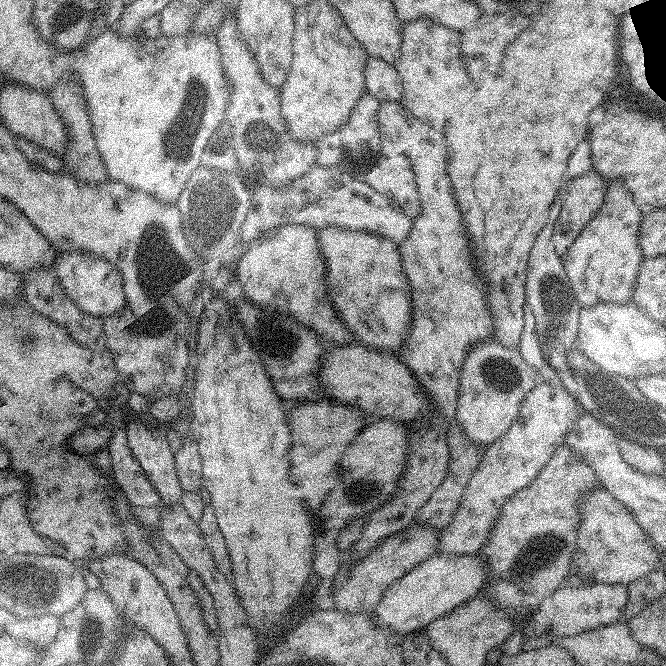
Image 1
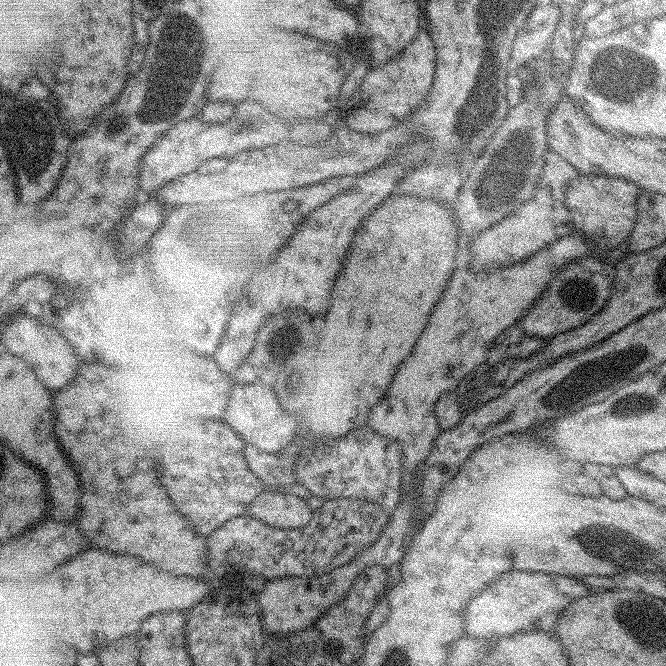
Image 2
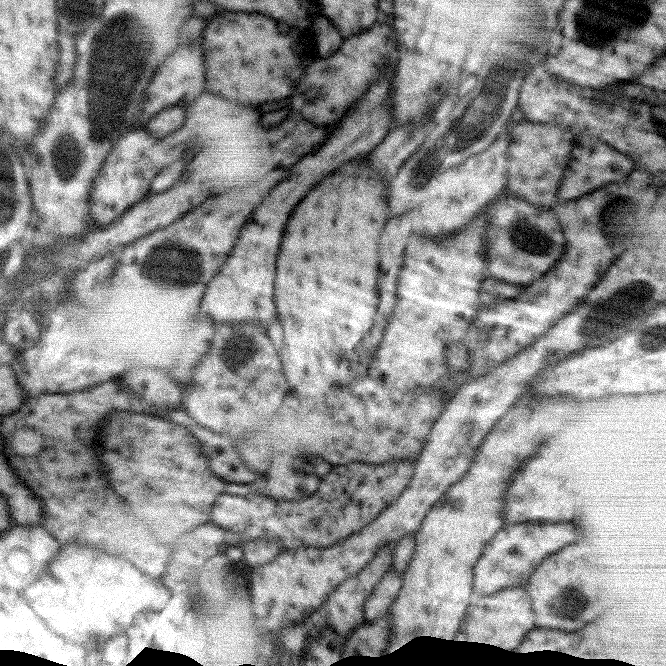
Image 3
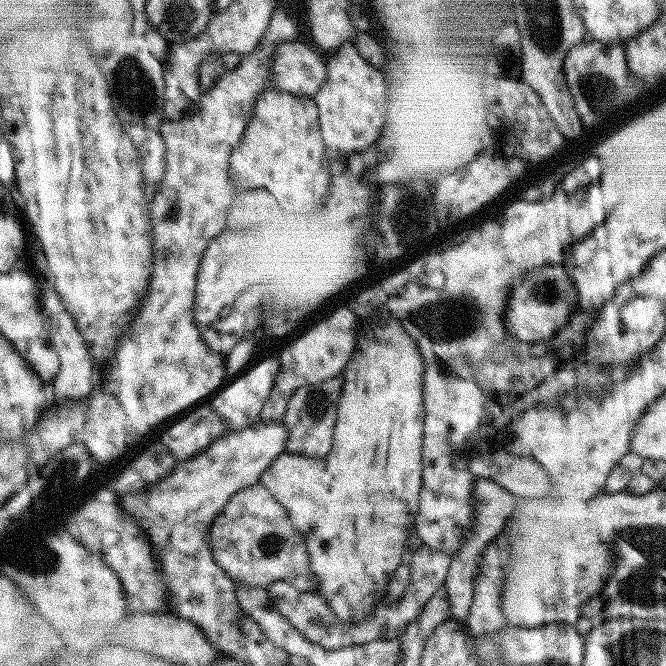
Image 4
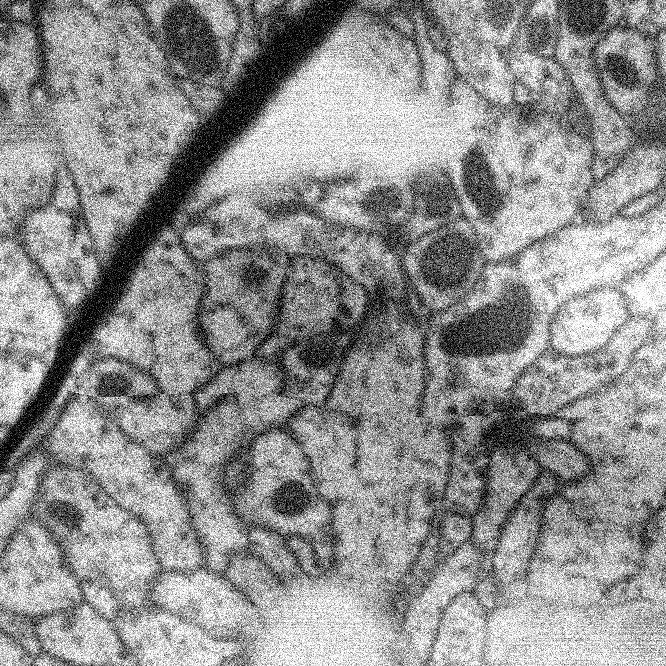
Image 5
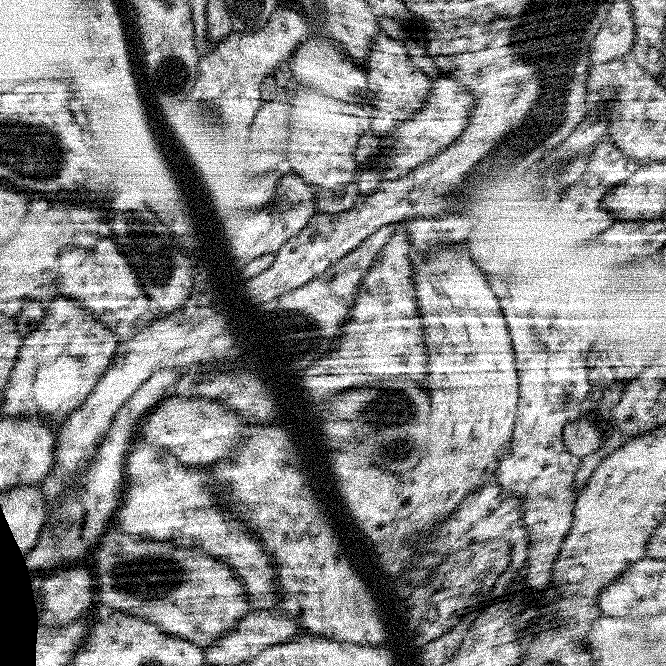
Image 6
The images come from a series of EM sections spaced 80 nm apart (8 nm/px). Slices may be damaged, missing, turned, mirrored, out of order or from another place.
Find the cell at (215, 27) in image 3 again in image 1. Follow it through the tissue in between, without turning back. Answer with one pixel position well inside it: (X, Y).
(328, 66)

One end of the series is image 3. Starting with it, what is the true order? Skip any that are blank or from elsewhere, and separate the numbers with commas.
3, 2, 6, 4, 5, 1

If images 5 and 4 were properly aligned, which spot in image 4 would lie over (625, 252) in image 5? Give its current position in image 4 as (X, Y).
(571, 224)

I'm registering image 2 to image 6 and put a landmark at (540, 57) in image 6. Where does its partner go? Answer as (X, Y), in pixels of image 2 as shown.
(481, 34)

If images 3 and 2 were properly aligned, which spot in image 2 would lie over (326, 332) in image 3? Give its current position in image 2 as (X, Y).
(369, 329)

